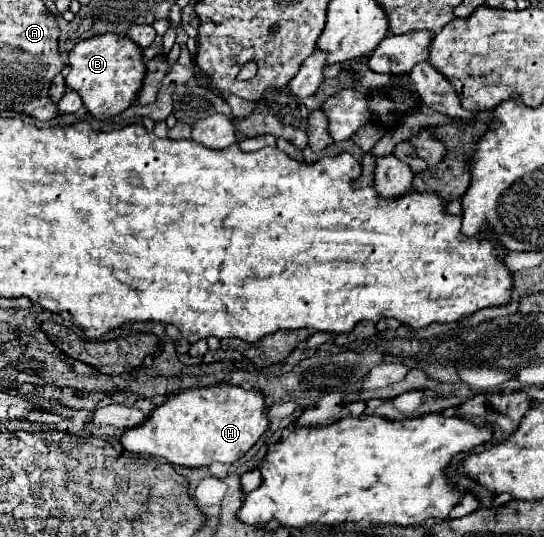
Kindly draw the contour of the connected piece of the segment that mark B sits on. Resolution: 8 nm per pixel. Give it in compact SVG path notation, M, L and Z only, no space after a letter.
M102 34L78 42L68 54L66 88L80 94L84 108L98 120L106 120L124 112L138 96L146 66L142 62L142 48L128 36Z

